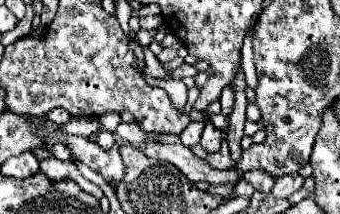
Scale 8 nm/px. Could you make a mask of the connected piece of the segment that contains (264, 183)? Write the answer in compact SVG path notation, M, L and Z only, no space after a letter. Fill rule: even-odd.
M246 171L246 173L244 173L244 179L246 179L248 183L252 183L254 189L258 189L258 191L262 191L262 193L270 193L270 189L272 189L272 185L274 185L274 177L268 175L266 171Z

